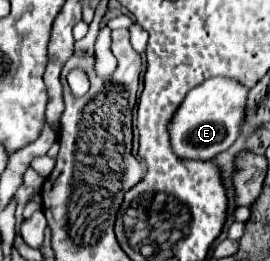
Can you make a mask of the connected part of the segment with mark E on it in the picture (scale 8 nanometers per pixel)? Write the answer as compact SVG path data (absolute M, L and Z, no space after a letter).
M211 77L191 89L169 121L171 149L175 151L175 155L179 155L181 159L209 161L217 153L231 147L239 135L239 125L243 121L245 97L247 89L225 77Z

